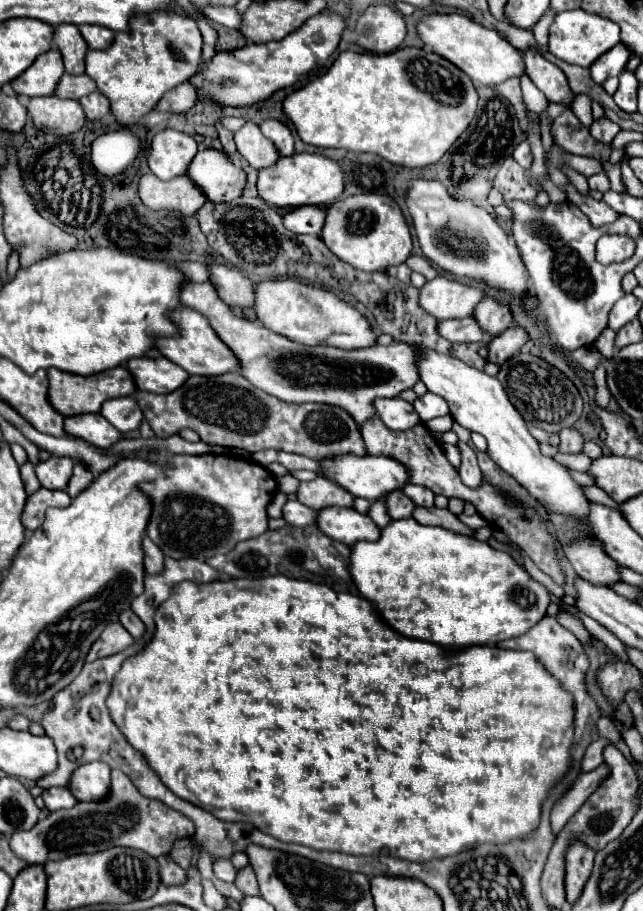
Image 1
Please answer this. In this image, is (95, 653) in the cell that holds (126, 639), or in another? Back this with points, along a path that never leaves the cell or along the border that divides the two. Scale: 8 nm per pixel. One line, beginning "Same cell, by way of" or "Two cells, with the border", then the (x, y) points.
Same cell, by way of (96, 648)

